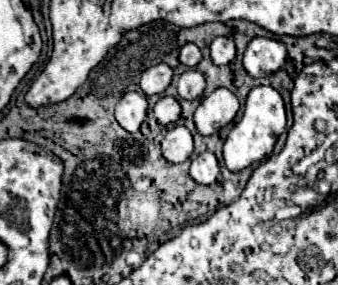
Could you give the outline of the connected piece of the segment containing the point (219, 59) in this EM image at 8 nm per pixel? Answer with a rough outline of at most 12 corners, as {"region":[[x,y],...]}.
{"region":[[228,37],[210,45],[216,65],[228,65],[236,57],[236,45]]}

